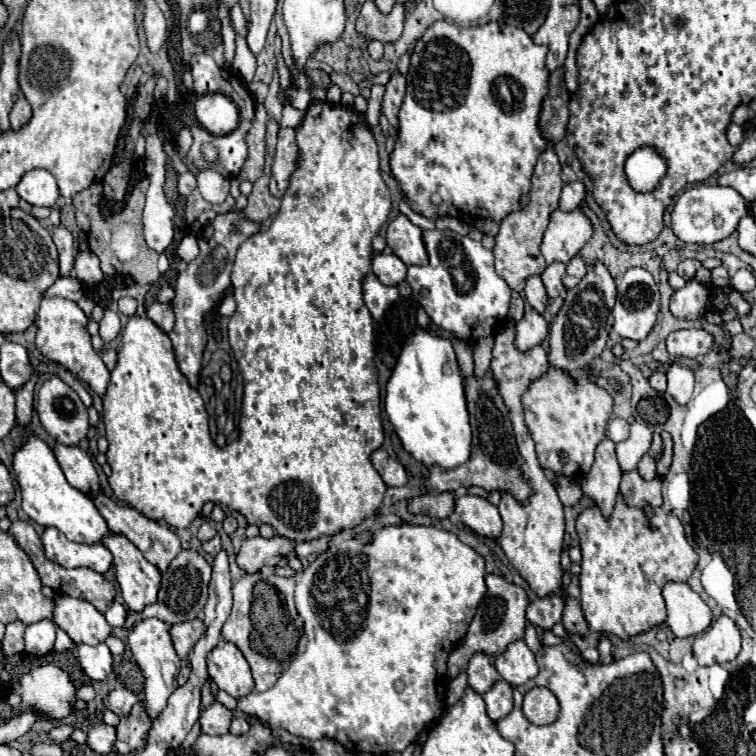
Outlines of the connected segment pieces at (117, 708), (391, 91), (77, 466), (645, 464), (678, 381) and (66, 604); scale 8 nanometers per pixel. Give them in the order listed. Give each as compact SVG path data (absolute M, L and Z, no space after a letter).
M118 687L118 689L112 689L106 697L104 697L104 705L106 709L114 711L116 715L128 715L132 705L136 703L136 695L132 691L128 691L126 687Z
M398 71L392 73L390 81L386 83L386 93L382 101L382 113L388 117L388 121L398 127L398 109L404 101L404 91L406 91L406 77Z
M56 441L54 455L72 487L80 489L82 493L92 493L92 489L100 489L96 469L84 449L76 445L62 445Z
M644 455L638 463L638 473L644 481L652 481L656 477L656 461L650 455Z
M670 363L668 365L668 393L682 405L686 405L692 397L694 389L694 371L690 367Z
M56 595L52 621L66 631L74 643L96 645L112 633L112 627L94 605L70 595Z

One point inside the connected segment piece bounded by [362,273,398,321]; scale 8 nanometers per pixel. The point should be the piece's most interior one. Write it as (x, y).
(378, 297)

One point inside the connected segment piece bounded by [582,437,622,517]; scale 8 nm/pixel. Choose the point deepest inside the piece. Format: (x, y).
(601, 484)

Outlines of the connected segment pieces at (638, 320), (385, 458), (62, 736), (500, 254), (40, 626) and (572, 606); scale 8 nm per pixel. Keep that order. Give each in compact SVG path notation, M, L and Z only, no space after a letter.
M632 267L622 277L616 279L616 287L618 287L618 297L612 309L614 331L624 339L634 339L634 341L646 339L656 323L658 307L660 307L660 293L658 293L658 285L654 283L654 277L642 267Z
M378 449L372 453L372 465L376 467L376 471L380 473L380 477L384 479L384 483L388 487L402 487L408 481L406 469L402 467L402 463L394 457L390 457L384 449Z
M60 725L60 727L54 727L48 735L52 741L60 743L60 741L66 741L70 737L70 733L72 733L72 725Z
M548 147L534 169L534 177L532 177L532 189L528 195L528 203L524 207L524 211L520 213L510 213L502 223L500 223L500 231L496 235L496 247L494 247L494 257L496 257L496 273L518 293L522 293L524 283L530 275L540 275L546 269L544 257L540 255L540 241L542 235L546 231L550 213L558 207L560 201L560 193L562 193L562 179L560 179L560 161L558 155L554 151L554 147Z
M42 619L34 625L26 627L26 653L28 655L46 655L54 647L56 625L50 619Z
M568 597L566 609L564 609L564 615L562 615L562 623L564 623L568 633L580 633L580 635L588 633L588 623L584 619L584 611L582 611L578 599Z

